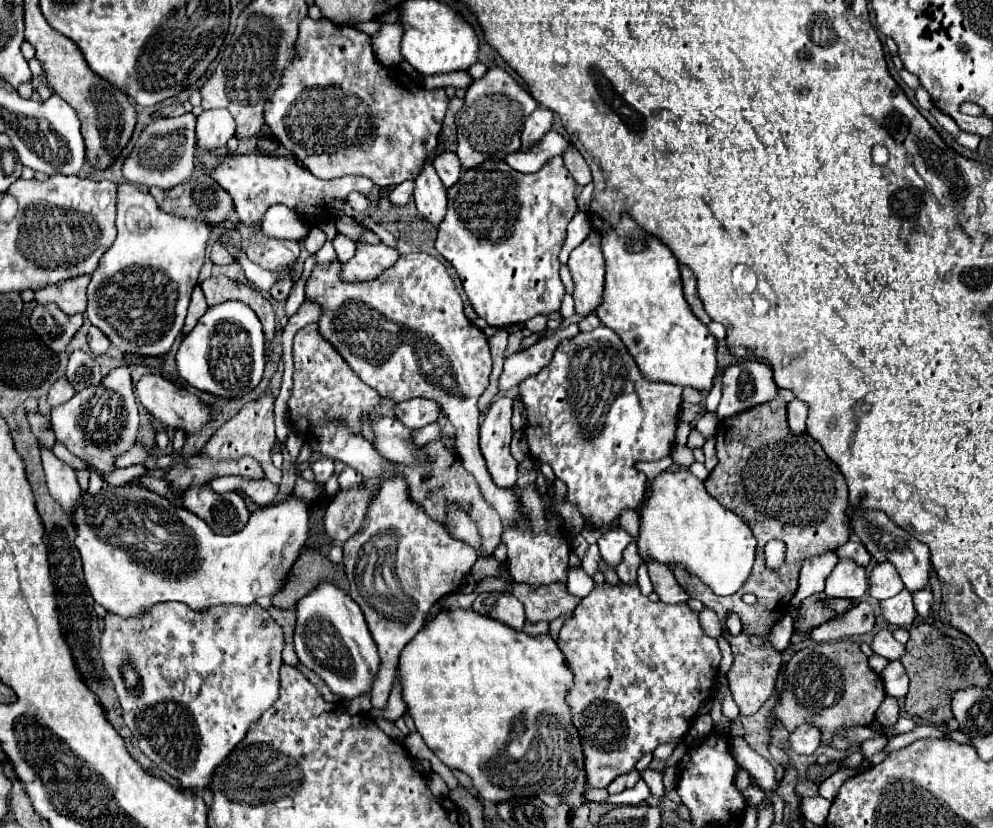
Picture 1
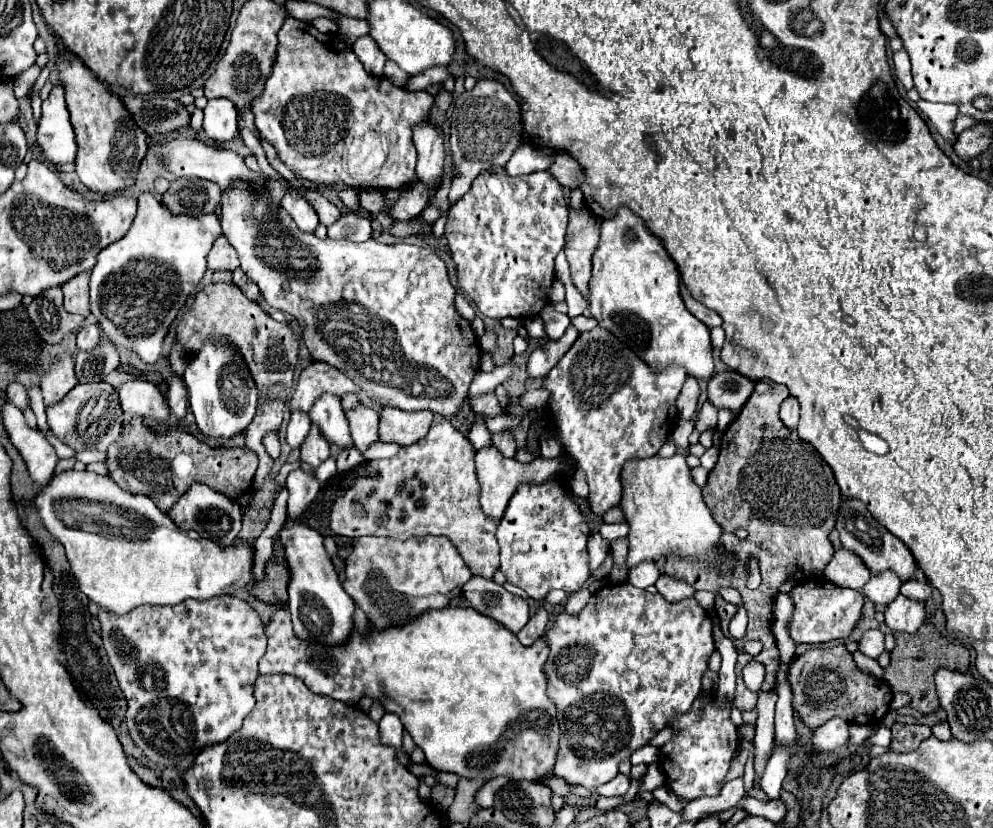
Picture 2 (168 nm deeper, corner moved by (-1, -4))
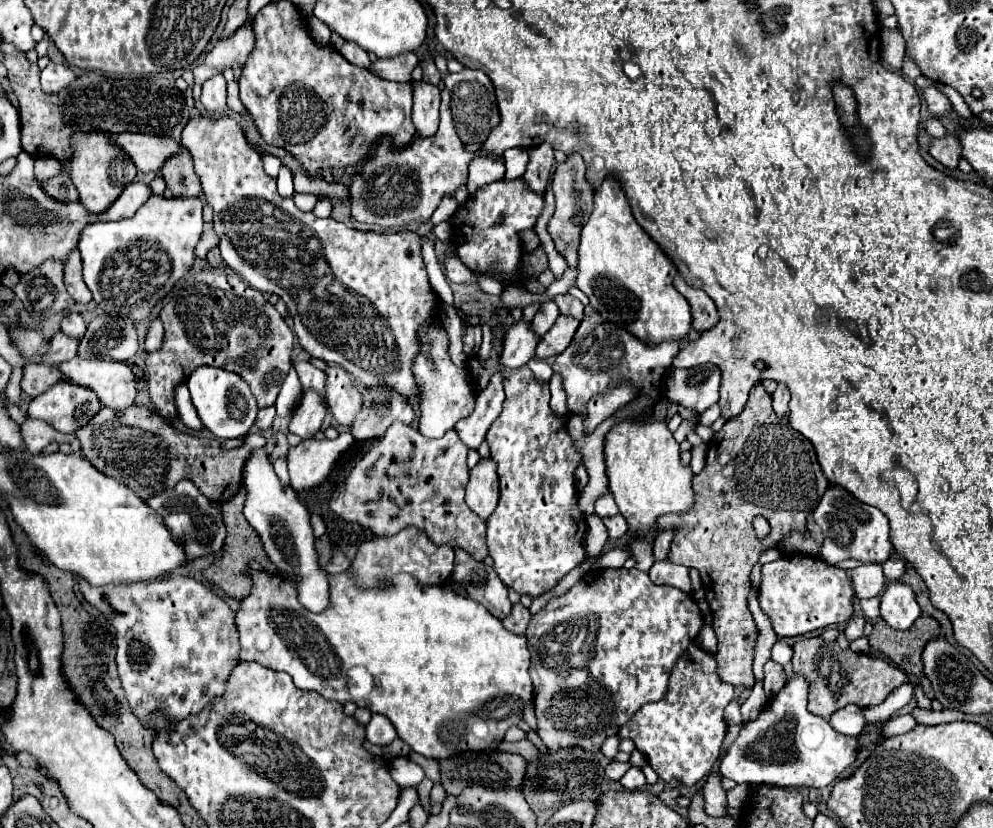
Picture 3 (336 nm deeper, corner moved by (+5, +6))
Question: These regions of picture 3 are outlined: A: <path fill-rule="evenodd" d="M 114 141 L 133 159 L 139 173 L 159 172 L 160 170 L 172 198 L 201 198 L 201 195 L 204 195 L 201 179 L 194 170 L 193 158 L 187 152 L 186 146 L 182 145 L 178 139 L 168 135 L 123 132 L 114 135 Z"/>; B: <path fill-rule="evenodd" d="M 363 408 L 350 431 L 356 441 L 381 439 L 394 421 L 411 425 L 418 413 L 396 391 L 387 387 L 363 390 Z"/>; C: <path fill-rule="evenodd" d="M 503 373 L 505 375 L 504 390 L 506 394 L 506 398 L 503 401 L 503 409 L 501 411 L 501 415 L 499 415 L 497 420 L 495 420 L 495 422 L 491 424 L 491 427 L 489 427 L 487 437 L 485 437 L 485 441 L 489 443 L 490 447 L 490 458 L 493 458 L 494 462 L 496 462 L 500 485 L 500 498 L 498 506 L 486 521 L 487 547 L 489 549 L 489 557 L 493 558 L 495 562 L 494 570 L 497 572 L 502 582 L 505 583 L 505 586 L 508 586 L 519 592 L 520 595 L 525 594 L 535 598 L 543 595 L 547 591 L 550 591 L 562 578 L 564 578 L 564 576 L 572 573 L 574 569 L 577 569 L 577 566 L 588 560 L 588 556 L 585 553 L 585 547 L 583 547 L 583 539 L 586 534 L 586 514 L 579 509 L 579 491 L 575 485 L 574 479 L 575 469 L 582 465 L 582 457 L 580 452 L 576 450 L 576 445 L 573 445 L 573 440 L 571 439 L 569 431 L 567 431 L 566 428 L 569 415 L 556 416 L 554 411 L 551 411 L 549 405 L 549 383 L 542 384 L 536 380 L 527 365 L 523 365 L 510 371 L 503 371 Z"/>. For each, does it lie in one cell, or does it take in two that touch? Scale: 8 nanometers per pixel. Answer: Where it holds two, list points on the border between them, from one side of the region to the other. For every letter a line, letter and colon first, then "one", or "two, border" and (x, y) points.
A: two, border (186, 152), (184, 151), (171, 157), (160, 170)
B: one
C: one

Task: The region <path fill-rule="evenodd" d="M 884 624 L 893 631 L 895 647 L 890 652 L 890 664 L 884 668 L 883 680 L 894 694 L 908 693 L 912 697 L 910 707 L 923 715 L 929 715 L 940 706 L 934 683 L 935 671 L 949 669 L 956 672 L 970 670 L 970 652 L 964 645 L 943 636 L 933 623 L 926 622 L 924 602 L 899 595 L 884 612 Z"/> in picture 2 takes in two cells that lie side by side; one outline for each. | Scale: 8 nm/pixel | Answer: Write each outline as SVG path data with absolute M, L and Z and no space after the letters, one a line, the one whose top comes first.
M899 595L884 612L884 624L893 632L914 634L926 621L924 602Z
M924 622L914 634L894 631L895 647L890 652L890 664L884 668L883 680L889 684L894 694L908 693L912 697L910 707L923 715L929 715L940 706L934 683L935 671L949 669L956 672L970 670L970 652L964 645L943 636L936 626Z

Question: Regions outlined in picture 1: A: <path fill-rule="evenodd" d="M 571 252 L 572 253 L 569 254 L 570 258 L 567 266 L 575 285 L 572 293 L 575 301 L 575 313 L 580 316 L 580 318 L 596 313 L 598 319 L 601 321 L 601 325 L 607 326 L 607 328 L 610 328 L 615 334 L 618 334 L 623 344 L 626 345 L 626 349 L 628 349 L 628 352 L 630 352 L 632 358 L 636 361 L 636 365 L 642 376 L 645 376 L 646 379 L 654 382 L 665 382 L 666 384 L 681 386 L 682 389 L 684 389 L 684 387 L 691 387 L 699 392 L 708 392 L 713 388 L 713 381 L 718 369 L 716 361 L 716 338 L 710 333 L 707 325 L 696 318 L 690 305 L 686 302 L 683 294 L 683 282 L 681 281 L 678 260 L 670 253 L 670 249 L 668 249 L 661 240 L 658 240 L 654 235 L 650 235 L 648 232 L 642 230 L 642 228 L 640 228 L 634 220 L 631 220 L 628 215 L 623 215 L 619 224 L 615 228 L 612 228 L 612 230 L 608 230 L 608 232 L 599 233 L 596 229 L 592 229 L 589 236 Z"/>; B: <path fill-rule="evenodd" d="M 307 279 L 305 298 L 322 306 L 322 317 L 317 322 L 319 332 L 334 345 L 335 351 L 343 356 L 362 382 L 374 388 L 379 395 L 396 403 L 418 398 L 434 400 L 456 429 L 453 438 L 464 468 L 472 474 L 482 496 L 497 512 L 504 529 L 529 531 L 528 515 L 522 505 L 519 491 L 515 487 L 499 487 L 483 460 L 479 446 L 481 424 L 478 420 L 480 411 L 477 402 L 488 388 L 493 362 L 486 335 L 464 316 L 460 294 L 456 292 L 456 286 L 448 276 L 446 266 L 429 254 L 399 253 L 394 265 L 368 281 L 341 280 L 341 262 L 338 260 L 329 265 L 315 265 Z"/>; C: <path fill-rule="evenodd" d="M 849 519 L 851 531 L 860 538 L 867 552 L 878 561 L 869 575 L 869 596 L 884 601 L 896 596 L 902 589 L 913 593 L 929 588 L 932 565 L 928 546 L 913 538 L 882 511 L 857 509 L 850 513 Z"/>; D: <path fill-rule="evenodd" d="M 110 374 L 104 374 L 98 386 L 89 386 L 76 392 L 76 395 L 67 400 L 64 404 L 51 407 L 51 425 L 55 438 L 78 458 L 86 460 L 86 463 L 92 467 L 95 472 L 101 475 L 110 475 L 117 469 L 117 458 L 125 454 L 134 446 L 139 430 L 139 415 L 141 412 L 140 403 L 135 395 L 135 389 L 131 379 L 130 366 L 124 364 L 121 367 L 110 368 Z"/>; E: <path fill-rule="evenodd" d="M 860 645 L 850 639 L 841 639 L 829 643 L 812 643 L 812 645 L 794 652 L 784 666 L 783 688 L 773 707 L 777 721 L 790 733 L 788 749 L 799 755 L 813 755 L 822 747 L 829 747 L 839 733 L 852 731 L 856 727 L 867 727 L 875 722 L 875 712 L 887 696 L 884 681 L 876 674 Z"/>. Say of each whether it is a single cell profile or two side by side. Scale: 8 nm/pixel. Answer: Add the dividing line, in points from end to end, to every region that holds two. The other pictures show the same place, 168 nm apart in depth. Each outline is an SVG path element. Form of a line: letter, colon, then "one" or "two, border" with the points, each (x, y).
A: two, border (601, 233), (600, 249), (604, 260), (604, 284), (601, 302), (595, 308), (595, 312)
B: one
C: two, border (878, 563), (880, 561), (889, 561), (897, 571), (905, 588)
D: one
E: two, border (789, 732), (802, 723), (810, 723), (820, 730), (820, 747)

